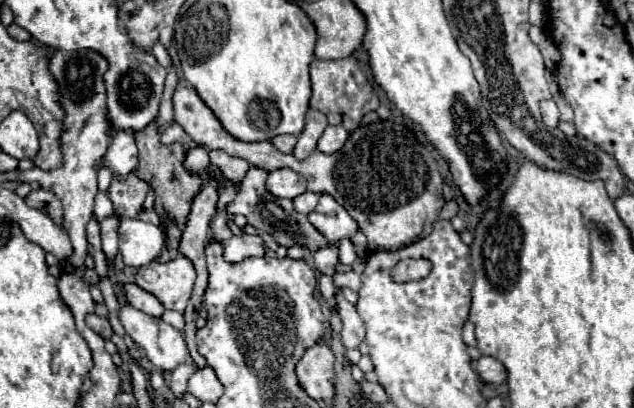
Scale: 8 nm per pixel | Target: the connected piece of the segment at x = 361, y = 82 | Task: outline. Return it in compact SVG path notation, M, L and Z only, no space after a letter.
M344 57L344 59L314 59L310 65L310 77L312 77L312 97L310 107L318 109L322 113L340 113L342 125L348 131L354 131L360 127L362 117L368 111L376 111L380 105L380 97L372 83L368 81L366 73L362 71L362 63L356 57Z

